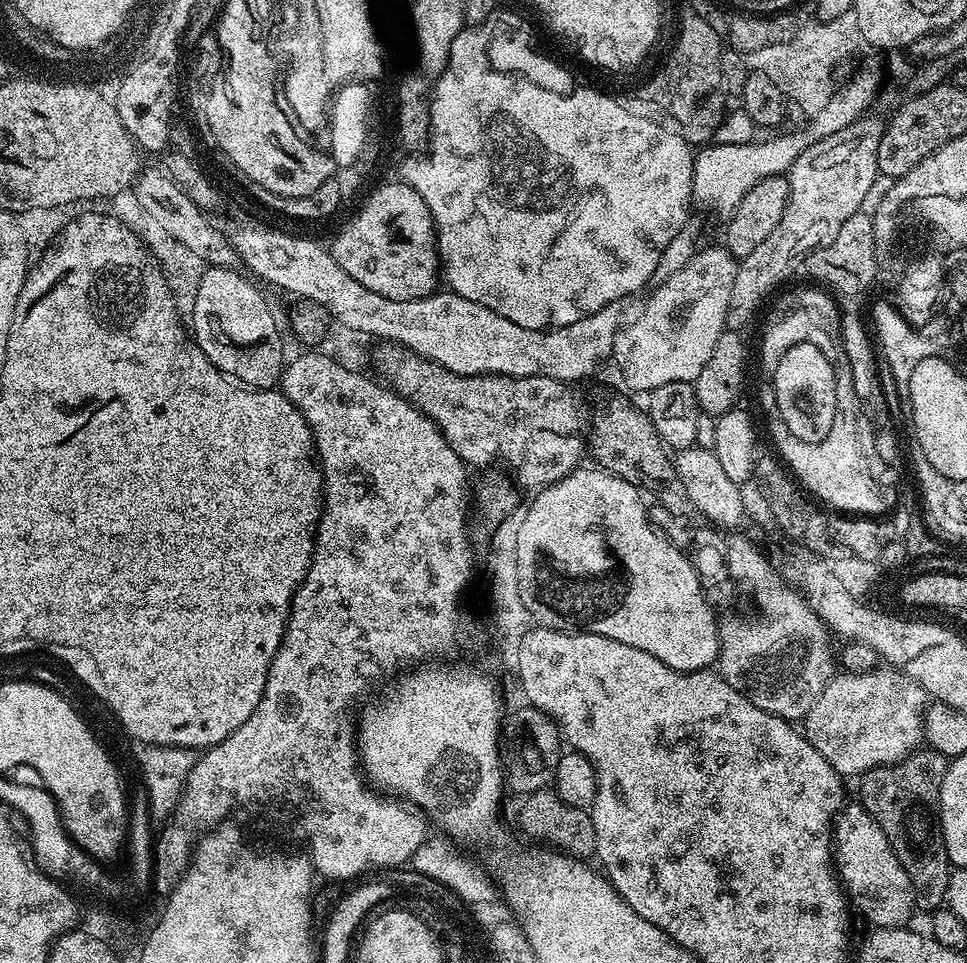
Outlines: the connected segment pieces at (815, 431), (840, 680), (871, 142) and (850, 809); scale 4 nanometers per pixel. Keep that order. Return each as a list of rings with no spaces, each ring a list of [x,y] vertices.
[[[816,342],[790,346],[790,350],[780,355],[776,373],[770,377],[774,382],[777,405],[782,410],[786,409],[791,433],[808,443],[817,443],[826,438],[834,421],[836,368],[820,348],[823,347]]]
[[[877,666],[871,672],[844,670],[841,673],[841,676],[840,673],[833,675],[802,718],[804,735],[841,777],[856,778],[872,768],[894,764],[921,747],[922,717],[930,697],[918,681],[888,666]]]
[[[864,114],[845,129],[814,142],[794,158],[794,166],[786,174],[788,178],[788,201],[786,210],[782,210],[782,218],[778,218],[778,226],[770,230],[766,242],[762,242],[751,254],[746,254],[737,266],[737,277],[730,293],[727,327],[732,330],[743,329],[743,324],[760,308],[760,303],[795,270],[803,265],[814,249],[821,244],[828,244],[842,230],[842,222],[850,218],[850,214],[861,211],[865,207],[864,199],[872,192],[878,181],[876,171],[876,151],[878,142],[884,133],[885,121],[872,114]]]
[[[859,802],[849,803],[834,821],[834,867],[850,901],[872,923],[873,929],[903,928],[917,911],[914,890],[902,862],[894,854],[886,834]]]

